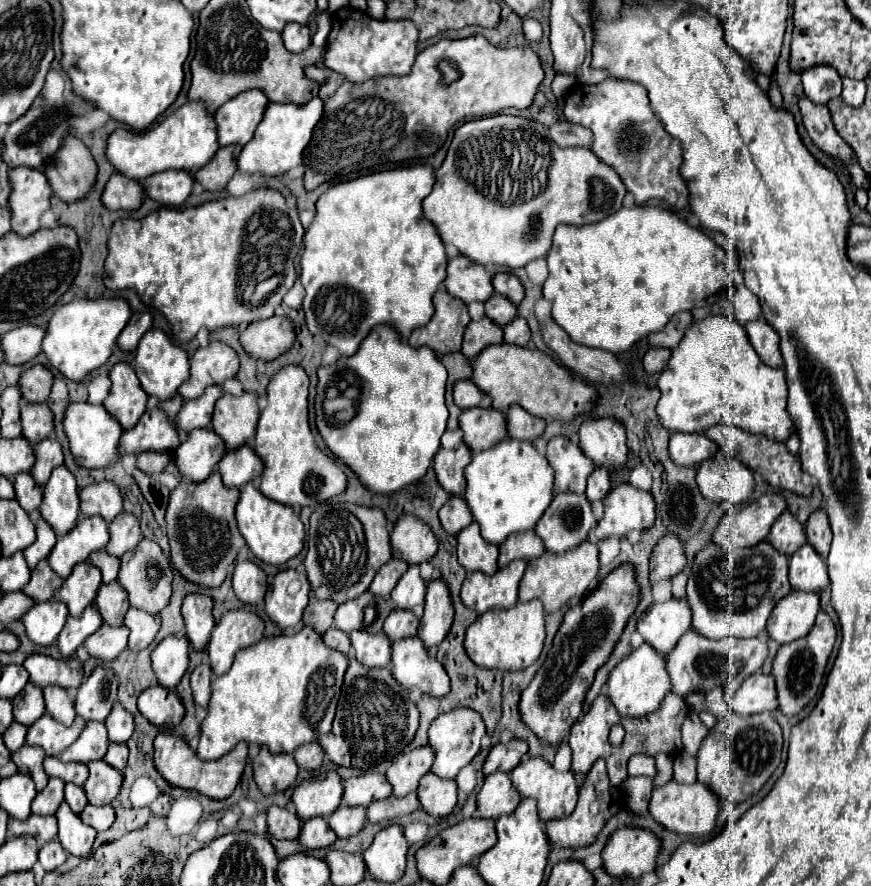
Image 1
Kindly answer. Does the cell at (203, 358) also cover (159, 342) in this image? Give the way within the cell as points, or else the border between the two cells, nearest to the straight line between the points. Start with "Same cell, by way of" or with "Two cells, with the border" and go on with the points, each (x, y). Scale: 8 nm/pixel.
Two cells, with the border (178, 393), (179, 386), (182, 386), (189, 379), (191, 356)

